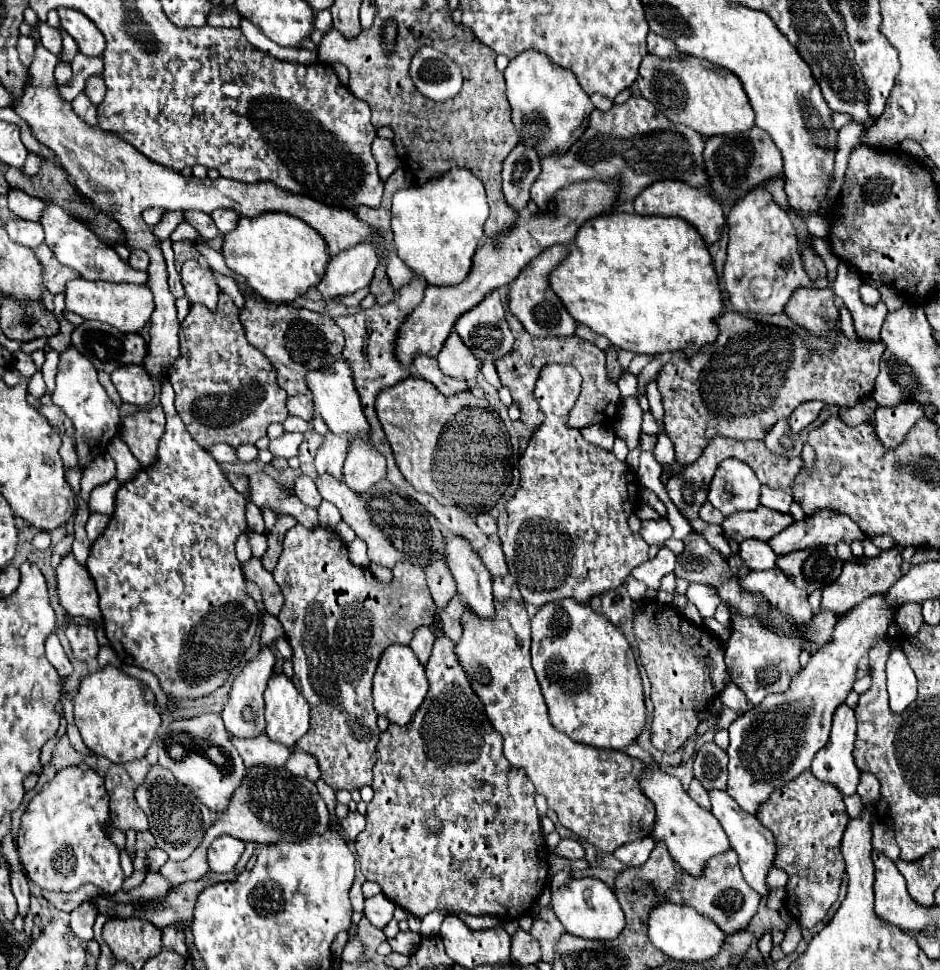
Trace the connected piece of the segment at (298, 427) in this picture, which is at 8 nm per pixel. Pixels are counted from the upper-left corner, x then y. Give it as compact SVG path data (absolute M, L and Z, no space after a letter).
M289 415L289 417L283 421L283 427L285 427L285 431L301 431L301 433L305 433L305 431L309 429L307 421L303 421L303 419L295 417L295 415Z

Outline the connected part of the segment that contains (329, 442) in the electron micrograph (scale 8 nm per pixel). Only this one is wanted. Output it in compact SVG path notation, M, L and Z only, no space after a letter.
M333 433L325 435L325 443L321 445L315 457L315 467L319 475L329 473L337 481L343 479L343 461L347 455L347 443L349 439L345 435L333 435Z

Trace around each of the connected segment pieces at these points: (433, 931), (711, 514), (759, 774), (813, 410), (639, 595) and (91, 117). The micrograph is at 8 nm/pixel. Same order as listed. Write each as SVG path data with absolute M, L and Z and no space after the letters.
M435 911L435 913L429 913L427 917L423 917L423 937L439 935L439 927L441 927L441 921L445 915L447 915L445 911Z
M703 503L701 511L699 511L699 517L705 521L705 523L715 523L715 525L721 525L725 521L725 517L711 505L711 503Z
M881 593L855 605L855 609L839 617L831 641L825 643L797 673L787 693L765 697L759 707L749 709L731 723L731 745L727 749L727 793L739 803L741 809L755 815L757 807L767 801L775 789L797 779L811 767L815 753L827 743L835 707L845 701L853 687L853 675L857 673L859 659L867 655L875 643L887 639L889 627L897 619L899 607L899 603L889 603Z
M807 401L803 405L799 405L791 417L789 417L789 425L791 425L791 431L793 433L799 433L801 429L805 429L811 421L815 421L815 417L819 415L819 411L823 409L823 403L821 401Z
M627 577L627 591L631 595L631 599L635 603L641 603L645 599L645 591L647 591L647 585L643 581L637 581L633 577Z
M79 93L79 97L75 97L71 101L73 105L73 111L85 121L85 123L93 123L97 125L97 119L95 119L95 105L89 101L89 97L85 93Z

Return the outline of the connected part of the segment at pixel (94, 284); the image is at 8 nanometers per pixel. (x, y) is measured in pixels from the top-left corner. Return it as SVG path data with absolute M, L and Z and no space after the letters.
M83 277L67 283L65 305L83 319L95 319L113 325L121 333L137 333L153 313L153 295L147 285L115 285L107 281L87 281Z

